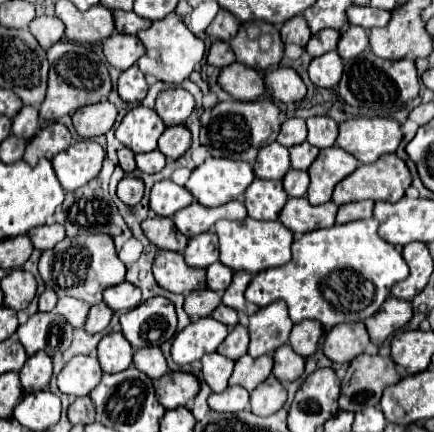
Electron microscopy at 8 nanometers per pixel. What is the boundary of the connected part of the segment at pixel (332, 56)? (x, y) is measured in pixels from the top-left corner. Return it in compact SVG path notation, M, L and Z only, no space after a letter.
M326 52L310 62L308 76L320 88L334 88L340 82L342 68L344 68L344 64L342 64L342 58L338 56L338 52Z

